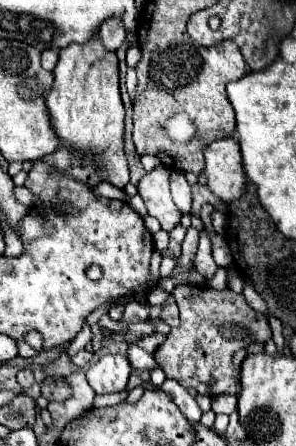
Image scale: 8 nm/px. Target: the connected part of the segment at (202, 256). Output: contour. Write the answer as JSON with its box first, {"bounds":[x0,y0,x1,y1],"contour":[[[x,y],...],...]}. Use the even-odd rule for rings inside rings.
{"bounds":[194,231,218,279],"contour":[[[200,231],[200,245],[198,245],[198,253],[194,257],[194,265],[196,265],[196,271],[204,277],[204,279],[212,279],[218,265],[214,263],[212,259],[212,243],[210,243],[210,235],[208,231]]]}

